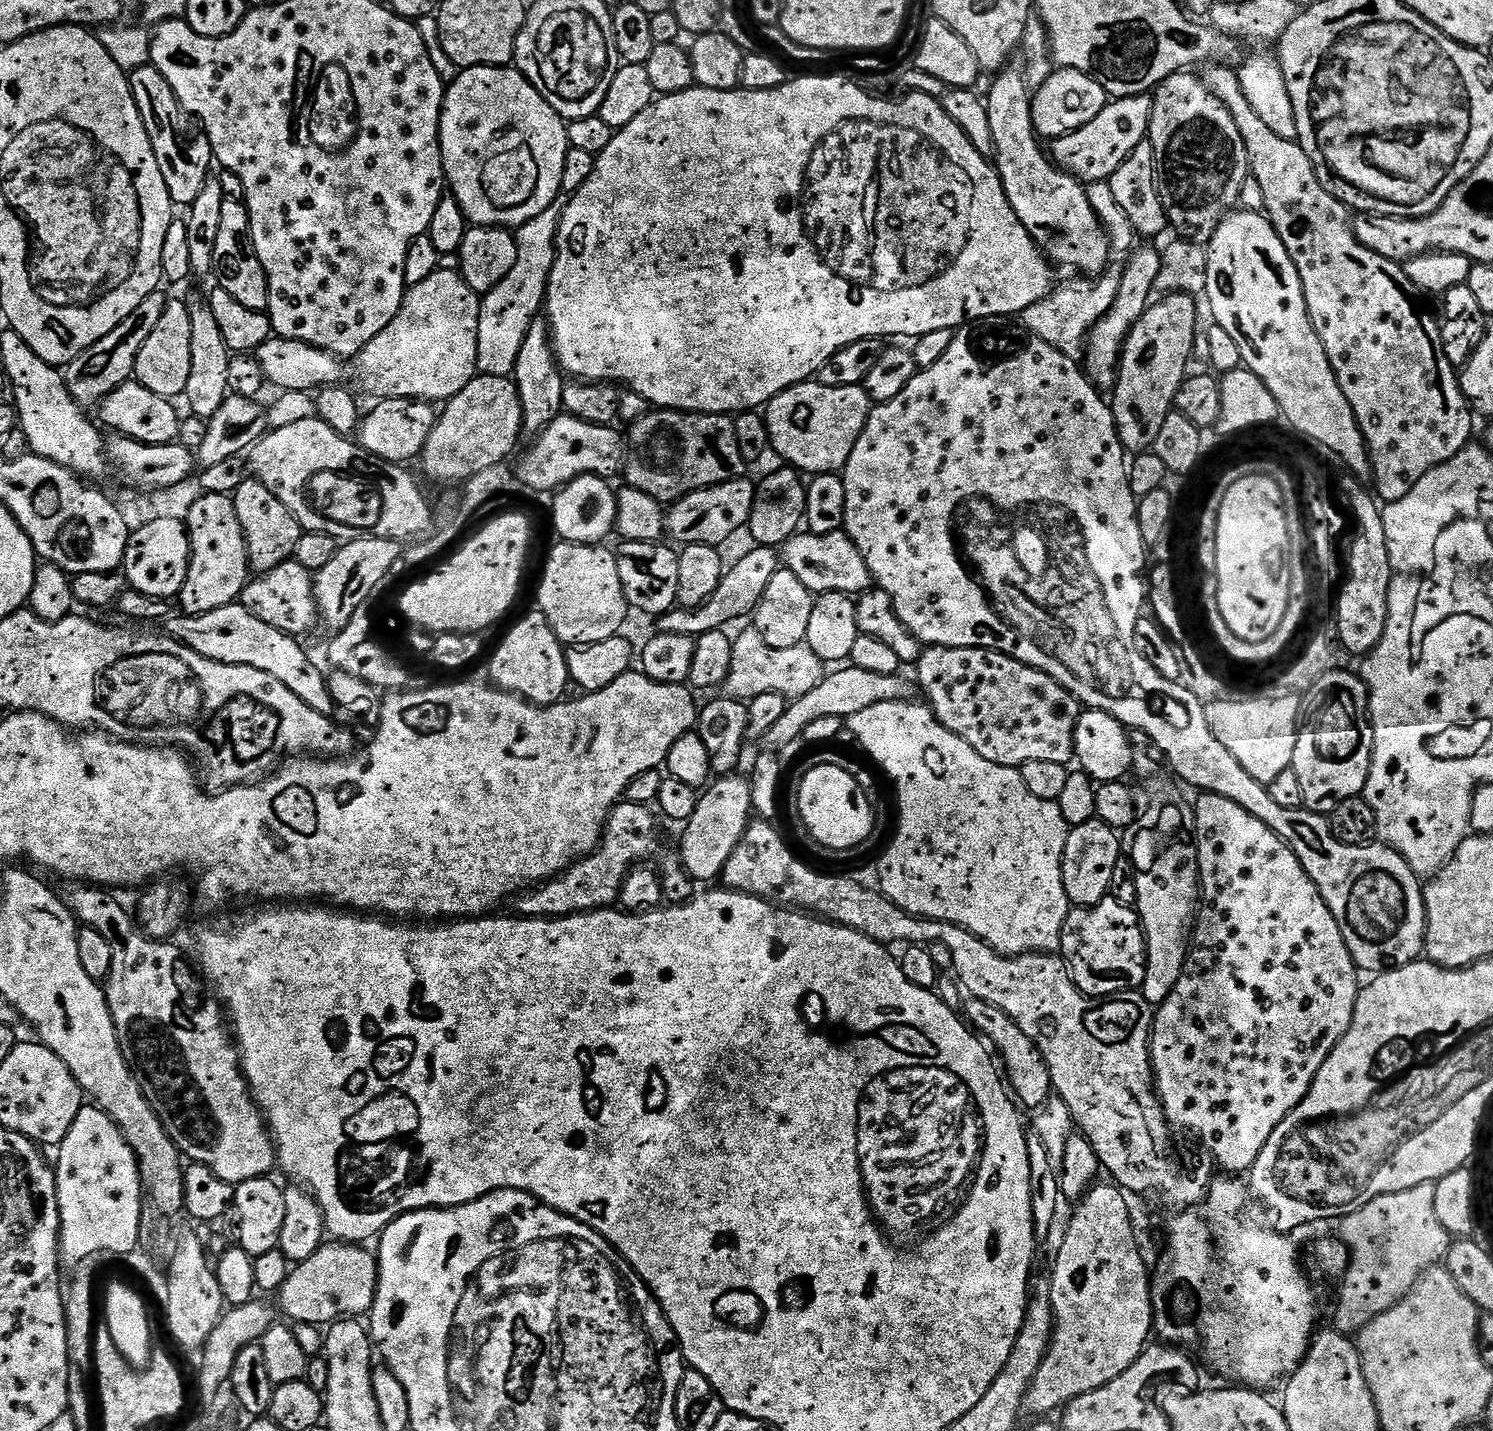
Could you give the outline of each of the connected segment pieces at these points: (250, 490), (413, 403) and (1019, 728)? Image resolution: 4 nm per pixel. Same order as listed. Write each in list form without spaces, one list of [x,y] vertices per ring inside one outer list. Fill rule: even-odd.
[[[245,478],[234,493],[238,522],[248,543],[248,566],[253,573],[263,574],[274,570],[282,562],[293,559],[296,543],[300,541],[302,529],[294,514],[282,506],[274,493],[258,478]]]
[[[394,396],[386,400],[373,403],[373,408],[368,413],[363,413],[362,419],[358,424],[358,443],[361,448],[364,448],[370,455],[377,456],[383,460],[389,460],[391,464],[403,465],[404,460],[412,460],[421,455],[426,446],[426,442],[430,438],[430,434],[434,430],[438,416],[434,411],[431,403],[414,400],[407,396]]]
[[[937,644],[925,647],[921,651],[920,659],[914,665],[914,671],[916,671],[917,680],[915,680],[915,683],[918,688],[918,683],[920,683],[920,688],[924,691],[925,696],[923,696],[923,699],[936,716],[937,722],[942,726],[946,726],[946,730],[950,730],[950,734],[962,738],[962,742],[966,742],[966,746],[970,746],[970,750],[978,750],[978,754],[982,754],[982,758],[986,758],[986,762],[994,762],[998,766],[1006,766],[1007,768],[1020,768],[1026,762],[1058,762],[1065,766],[1073,763],[1076,751],[1074,734],[1078,726],[1082,705],[1054,678],[1050,678],[1050,674],[1046,674],[1042,670],[1032,668],[1029,664],[1023,664],[1006,654],[995,652],[994,650],[986,650],[985,648],[951,648],[950,646],[938,646]]]

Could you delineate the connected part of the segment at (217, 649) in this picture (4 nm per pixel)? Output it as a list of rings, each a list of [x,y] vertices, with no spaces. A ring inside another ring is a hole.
[[[240,603],[222,606],[201,616],[176,614],[167,621],[166,627],[167,635],[202,654],[202,658],[210,658],[219,664],[250,666],[254,670],[262,670],[262,674],[278,678],[286,690],[294,690],[294,694],[298,694],[298,698],[302,698],[310,710],[325,714],[333,711],[332,695],[325,673],[320,673],[319,666],[300,645],[301,641],[282,630],[274,630],[274,626],[266,626],[262,618],[254,618],[254,614],[250,614],[250,610],[246,610]]]

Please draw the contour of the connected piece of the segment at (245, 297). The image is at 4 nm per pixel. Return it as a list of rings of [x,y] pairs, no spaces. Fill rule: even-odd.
[[[224,200],[222,202],[222,222],[218,225],[218,242],[214,246],[214,276],[217,276],[218,287],[226,290],[230,298],[242,302],[249,310],[268,311],[268,279],[266,270],[262,270],[262,262],[258,262],[258,254],[254,250],[254,242],[250,234],[250,218],[248,207],[243,200]]]

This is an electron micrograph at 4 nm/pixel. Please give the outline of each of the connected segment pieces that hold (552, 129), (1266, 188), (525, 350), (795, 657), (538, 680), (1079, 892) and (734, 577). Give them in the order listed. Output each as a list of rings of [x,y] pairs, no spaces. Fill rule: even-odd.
[[[480,64],[476,68],[463,69],[451,83],[447,85],[444,94],[444,109],[440,115],[440,153],[444,163],[444,178],[447,187],[458,202],[458,206],[464,211],[464,216],[469,225],[481,228],[506,228],[515,230],[520,228],[530,218],[538,218],[542,210],[546,210],[554,203],[562,192],[562,166],[566,166],[566,154],[568,153],[568,126],[566,121],[558,115],[538,94],[538,90],[526,77],[512,66],[493,66],[490,64]]]
[[[1209,63],[1199,69],[1198,75],[1202,86],[1206,86],[1206,90],[1210,90],[1210,94],[1214,94],[1214,98],[1218,98],[1218,102],[1222,102],[1226,106],[1226,110],[1230,110],[1230,114],[1234,118],[1234,126],[1238,126],[1238,134],[1242,134],[1242,142],[1246,146],[1248,155],[1248,171],[1254,178],[1258,178],[1258,186],[1262,190],[1263,215],[1267,216],[1269,222],[1274,226],[1278,238],[1282,238],[1282,246],[1286,246],[1286,250],[1298,270],[1298,278],[1302,278],[1302,290],[1306,294],[1308,317],[1322,342],[1322,350],[1326,350],[1326,358],[1330,358],[1330,366],[1338,378],[1338,386],[1342,386],[1342,394],[1346,394],[1346,402],[1350,402],[1350,410],[1354,410],[1354,418],[1362,430],[1364,441],[1368,444],[1368,458],[1372,461],[1370,476],[1371,479],[1376,479],[1375,495],[1384,504],[1398,502],[1402,498],[1406,498],[1406,494],[1410,494],[1410,490],[1414,490],[1414,486],[1418,482],[1422,482],[1422,478],[1426,478],[1426,474],[1430,474],[1432,468],[1437,468],[1442,462],[1457,456],[1463,448],[1469,447],[1471,441],[1468,439],[1472,436],[1474,413],[1468,400],[1464,397],[1464,391],[1460,389],[1457,369],[1452,367],[1452,363],[1440,351],[1440,326],[1437,317],[1435,315],[1432,317],[1424,309],[1424,304],[1420,301],[1423,300],[1421,293],[1417,292],[1414,282],[1410,282],[1410,278],[1406,278],[1401,265],[1374,254],[1374,250],[1366,250],[1366,246],[1362,246],[1362,242],[1358,242],[1358,238],[1352,233],[1349,209],[1345,208],[1340,200],[1335,200],[1324,189],[1322,182],[1318,182],[1318,174],[1314,170],[1306,150],[1302,150],[1300,143],[1296,140],[1278,138],[1278,134],[1274,134],[1270,130],[1270,126],[1266,126],[1266,122],[1262,122],[1262,118],[1258,118],[1258,114],[1250,106],[1250,102],[1246,102],[1246,94],[1242,94],[1242,82],[1237,69],[1226,64]]]
[[[537,317],[527,330],[526,339],[518,350],[512,379],[519,392],[519,401],[522,402],[523,431],[536,436],[563,411],[562,394],[566,383],[552,351],[551,329],[543,317]]]
[[[748,630],[733,639],[732,649],[734,658],[730,662],[730,674],[722,692],[725,697],[733,700],[751,702],[762,694],[778,694],[794,701],[804,694],[810,694],[810,690],[814,690],[814,686],[818,686],[818,682],[826,675],[824,661],[808,648],[807,643],[790,650],[774,650],[766,646],[766,642],[755,630]]]
[[[533,610],[505,634],[504,641],[492,656],[490,680],[495,687],[522,696],[530,704],[547,706],[565,699],[564,691],[570,688],[566,648],[554,634],[543,612]]]
[[[1095,818],[1087,820],[1085,824],[1075,825],[1069,831],[1062,858],[1062,882],[1073,905],[1089,909],[1111,893],[1114,866],[1118,866],[1122,859],[1120,840],[1116,836],[1119,836],[1117,829]]]
[[[752,546],[752,549],[733,568],[731,565],[725,571],[722,582],[718,582],[718,590],[714,590],[714,594],[710,594],[706,603],[700,608],[691,610],[679,606],[673,608],[671,612],[659,617],[659,631],[695,638],[706,634],[710,630],[727,629],[728,624],[734,623],[739,616],[751,617],[762,598],[762,593],[766,591],[770,578],[774,578],[776,570],[781,567],[781,564],[782,560],[777,549]]]

